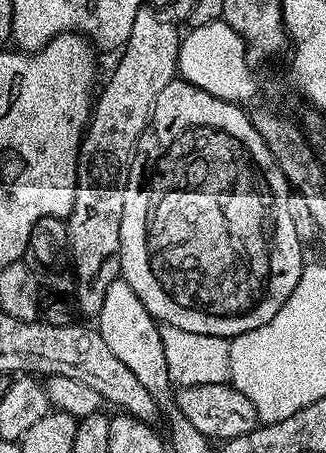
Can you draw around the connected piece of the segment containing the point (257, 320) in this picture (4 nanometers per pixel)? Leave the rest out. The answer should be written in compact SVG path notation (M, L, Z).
M185 81L169 83L156 97L154 108L150 114L148 125L142 130L138 139L138 147L134 151L134 163L130 166L128 185L124 189L124 217L120 217L120 272L121 278L144 301L144 309L159 324L168 324L191 333L210 334L231 340L236 335L243 335L252 329L260 329L280 313L284 301L296 289L296 281L300 281L300 273L304 266L302 259L302 243L298 223L288 209L288 199L292 188L278 162L272 157L268 145L264 145L264 137L256 133L250 123L249 114L236 103L226 99L218 99L209 95L204 89L194 87Z

